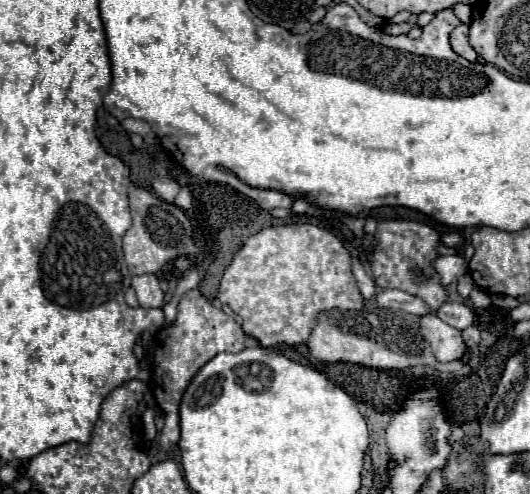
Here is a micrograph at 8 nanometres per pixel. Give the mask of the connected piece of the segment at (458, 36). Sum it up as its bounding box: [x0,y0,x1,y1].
[450,23,476,61]

